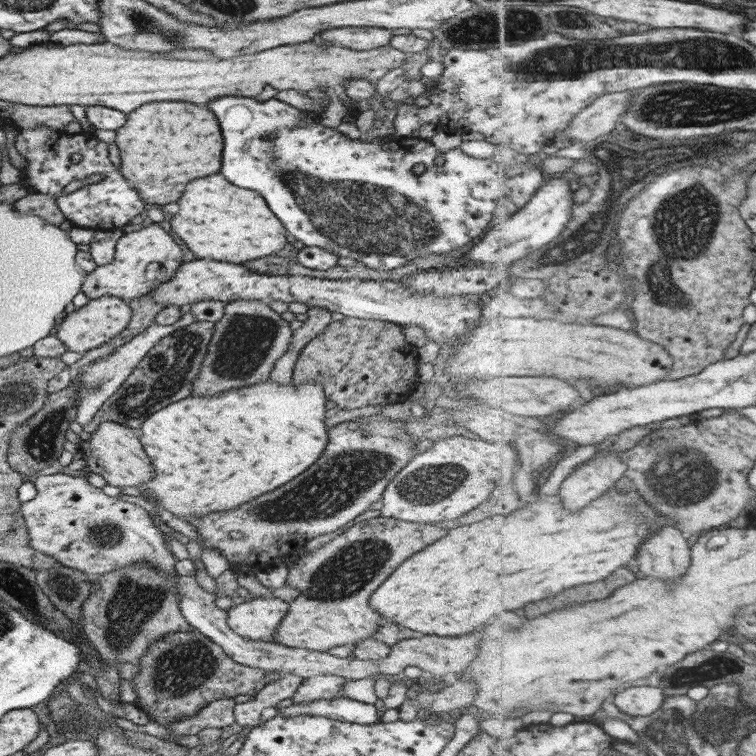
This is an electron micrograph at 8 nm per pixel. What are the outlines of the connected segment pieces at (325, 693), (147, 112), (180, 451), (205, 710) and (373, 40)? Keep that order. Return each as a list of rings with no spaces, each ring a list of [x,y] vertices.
[[[320,674],[303,679],[293,694],[293,702],[307,703],[322,699],[335,699],[346,680],[346,678],[335,674]]]
[[[150,102],[128,114],[126,124],[116,130],[120,148],[120,170],[148,204],[176,202],[194,178],[220,170],[222,134],[216,116],[190,102]]]
[[[268,380],[254,386],[233,388],[212,398],[198,398],[191,394],[182,402],[161,408],[143,422],[138,432],[154,467],[154,476],[139,489],[150,502],[188,522],[194,516],[234,510],[252,498],[290,482],[320,458],[328,442],[328,427],[324,424],[327,401],[319,382],[294,386]]]
[[[219,698],[215,702],[210,702],[200,709],[199,713],[194,713],[192,717],[182,717],[174,723],[166,726],[173,735],[196,735],[206,727],[222,728],[234,724],[234,706],[236,701],[233,698]]]
[[[344,27],[344,28],[331,28],[320,33],[320,38],[315,40],[322,40],[322,42],[330,42],[330,44],[340,45],[352,50],[372,50],[386,46],[391,41],[392,29],[383,29],[376,27]]]

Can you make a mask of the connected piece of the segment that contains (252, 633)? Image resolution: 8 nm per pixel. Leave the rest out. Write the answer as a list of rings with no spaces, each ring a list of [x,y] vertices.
[[[273,596],[256,597],[227,612],[227,624],[238,636],[256,642],[273,642],[275,630],[286,617],[289,604]]]

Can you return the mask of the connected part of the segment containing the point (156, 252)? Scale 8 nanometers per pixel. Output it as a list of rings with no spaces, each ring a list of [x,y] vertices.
[[[152,223],[138,232],[124,233],[115,246],[114,258],[108,264],[97,266],[87,273],[80,290],[92,299],[110,295],[128,301],[146,295],[174,276],[176,269],[183,263],[182,255],[182,249],[172,236],[158,223]]]

